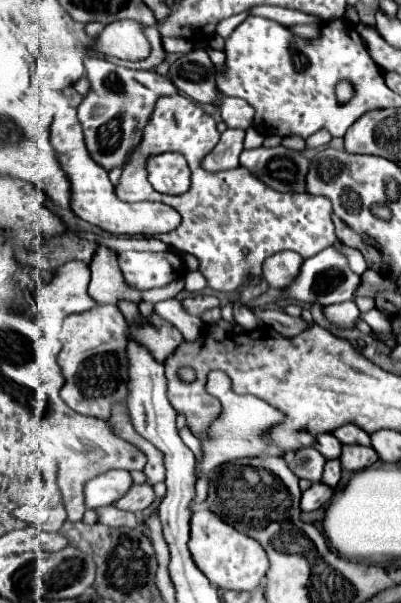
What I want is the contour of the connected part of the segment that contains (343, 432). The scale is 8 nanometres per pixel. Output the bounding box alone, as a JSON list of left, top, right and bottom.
[333,425,369,447]

